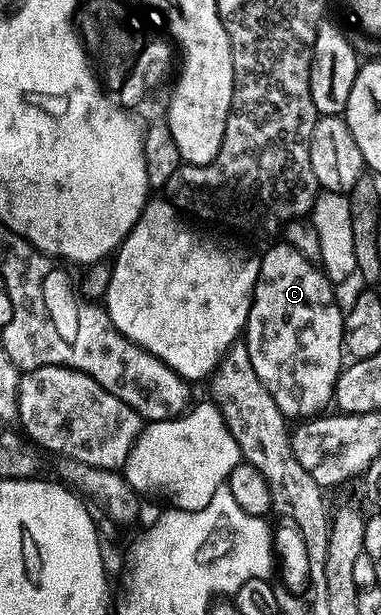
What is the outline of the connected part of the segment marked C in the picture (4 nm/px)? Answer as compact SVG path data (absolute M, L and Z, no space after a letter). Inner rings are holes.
M278 243L270 247L266 253L260 254L261 266L259 267L259 279L255 283L255 291L253 292L253 306L249 312L249 321L245 325L243 340L247 351L251 355L251 367L255 367L255 375L259 375L259 379L263 383L263 387L267 387L267 391L271 395L271 399L275 399L275 407L279 407L279 411L286 419L312 419L325 409L335 397L337 388L337 376L341 374L343 368L343 346L345 344L345 313L343 309L337 306L337 297L333 294L335 289L334 282L325 276L325 270L318 267L314 262L308 261L305 256L295 247L284 243Z

